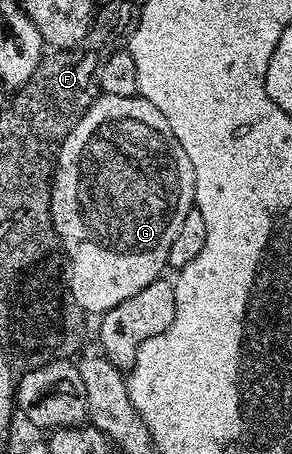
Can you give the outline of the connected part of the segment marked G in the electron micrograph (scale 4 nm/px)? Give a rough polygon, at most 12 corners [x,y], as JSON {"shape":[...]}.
{"shape":[[98,94],[51,217],[86,313],[162,278],[195,173],[167,117]]}

